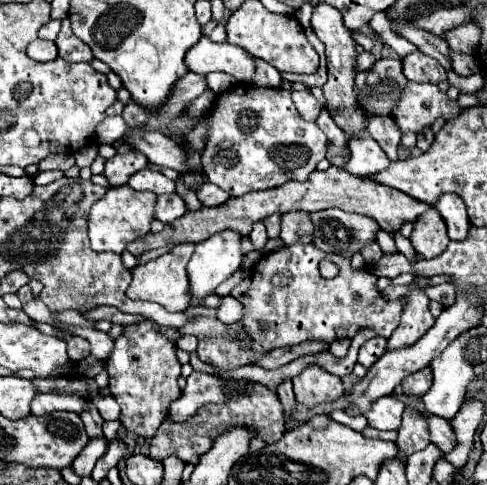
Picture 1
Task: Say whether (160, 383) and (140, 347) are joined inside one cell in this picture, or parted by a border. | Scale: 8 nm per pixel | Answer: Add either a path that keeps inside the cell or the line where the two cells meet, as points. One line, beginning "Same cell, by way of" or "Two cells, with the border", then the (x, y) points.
Same cell, by way of (146, 366)

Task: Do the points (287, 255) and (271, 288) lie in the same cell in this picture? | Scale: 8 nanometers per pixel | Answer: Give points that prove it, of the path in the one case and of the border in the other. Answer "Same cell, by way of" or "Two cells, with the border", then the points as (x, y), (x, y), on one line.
Same cell, by way of (265, 279)

